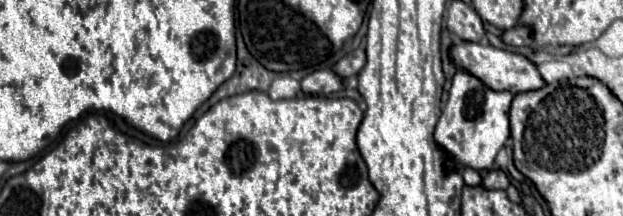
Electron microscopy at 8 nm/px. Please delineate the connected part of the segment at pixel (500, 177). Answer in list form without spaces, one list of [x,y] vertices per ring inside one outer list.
[[[490,170],[483,178],[483,186],[486,190],[506,190],[510,185],[509,177],[502,170]]]

